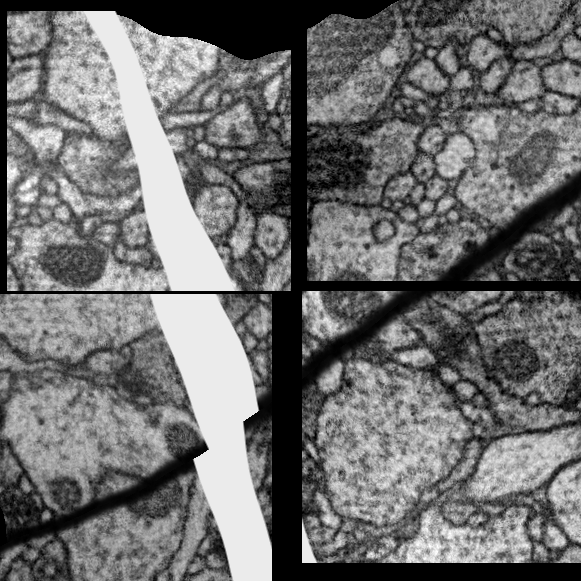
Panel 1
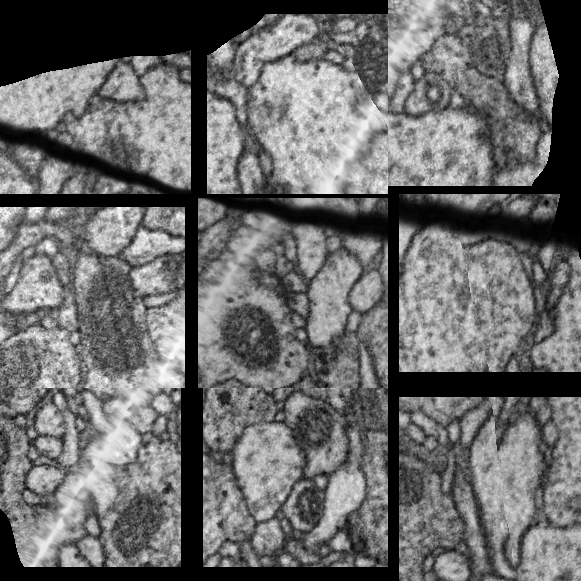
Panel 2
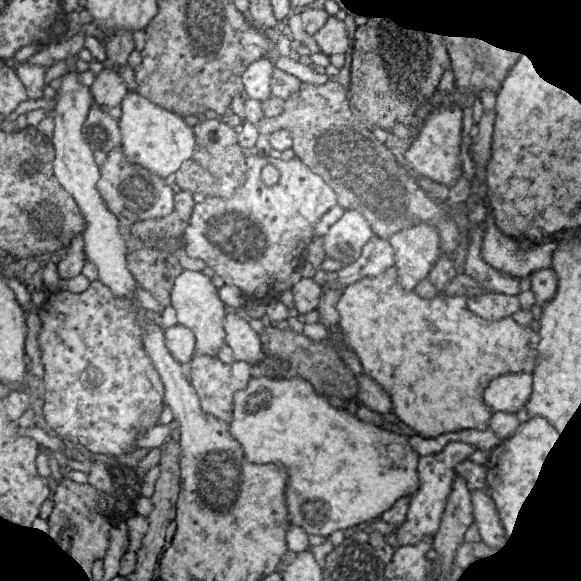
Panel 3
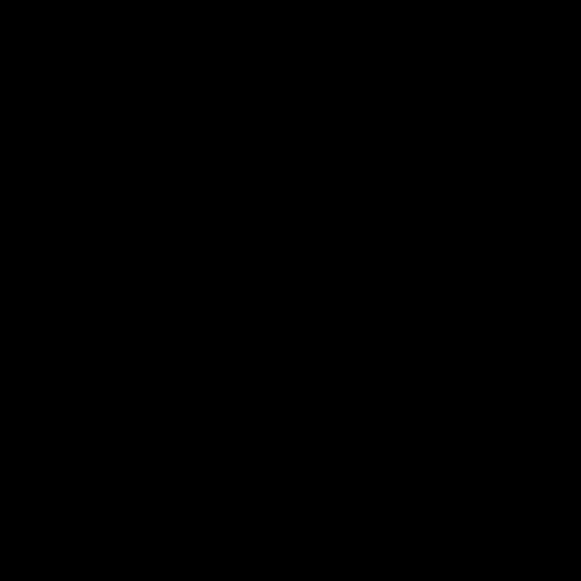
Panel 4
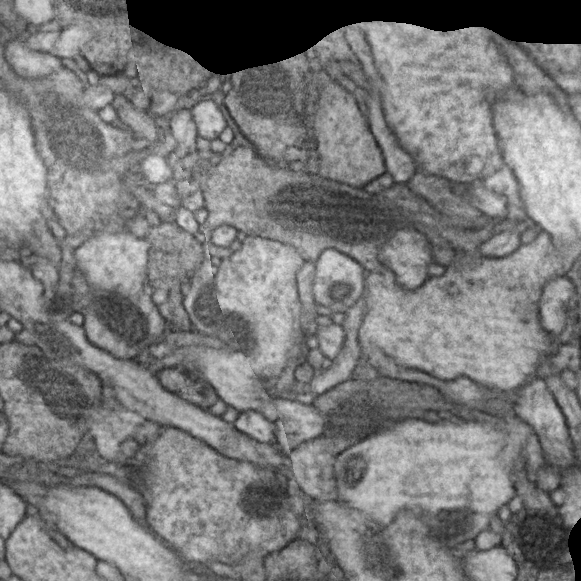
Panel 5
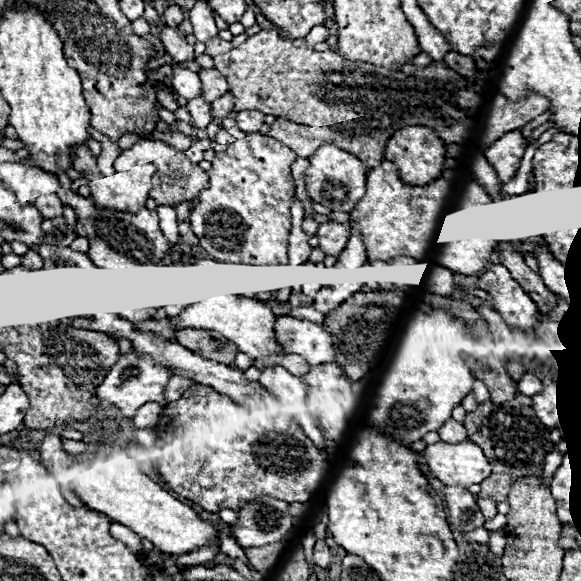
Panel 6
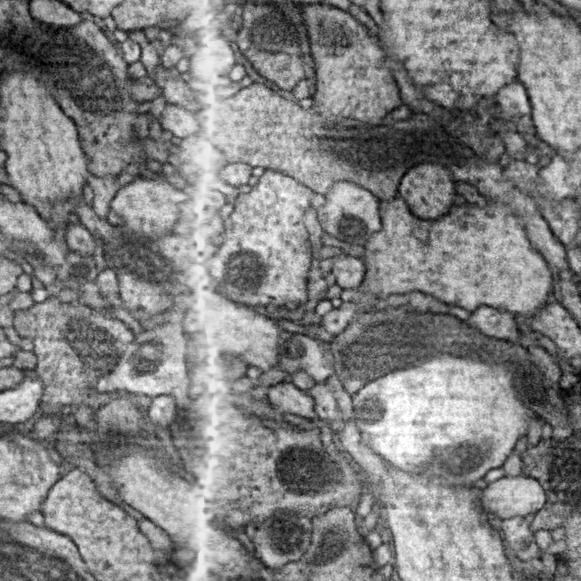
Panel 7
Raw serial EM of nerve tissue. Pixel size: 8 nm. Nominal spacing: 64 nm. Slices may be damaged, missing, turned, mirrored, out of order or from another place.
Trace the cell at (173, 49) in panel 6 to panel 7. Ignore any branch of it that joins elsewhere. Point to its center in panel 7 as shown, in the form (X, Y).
(176, 93)

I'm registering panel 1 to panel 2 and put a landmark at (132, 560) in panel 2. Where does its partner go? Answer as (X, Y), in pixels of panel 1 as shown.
(570, 140)

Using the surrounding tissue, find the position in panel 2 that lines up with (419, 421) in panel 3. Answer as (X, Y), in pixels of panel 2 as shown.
(227, 120)

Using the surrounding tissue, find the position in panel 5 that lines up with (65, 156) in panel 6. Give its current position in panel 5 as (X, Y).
(30, 243)

